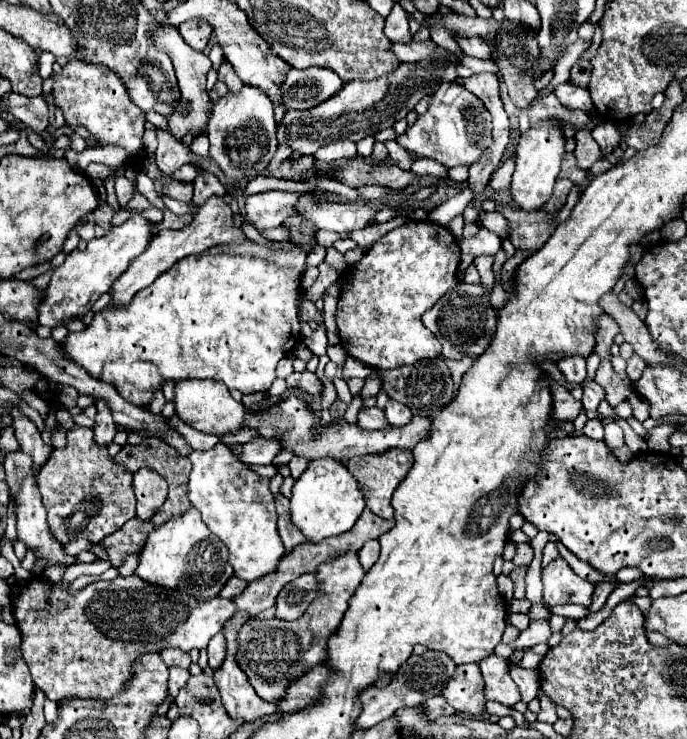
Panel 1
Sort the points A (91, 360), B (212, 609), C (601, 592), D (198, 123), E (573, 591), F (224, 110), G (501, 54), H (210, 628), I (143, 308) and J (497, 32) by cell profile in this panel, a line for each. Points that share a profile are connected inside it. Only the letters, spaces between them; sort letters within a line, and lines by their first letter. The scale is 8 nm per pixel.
A I
B H
C
D
E
F
G J

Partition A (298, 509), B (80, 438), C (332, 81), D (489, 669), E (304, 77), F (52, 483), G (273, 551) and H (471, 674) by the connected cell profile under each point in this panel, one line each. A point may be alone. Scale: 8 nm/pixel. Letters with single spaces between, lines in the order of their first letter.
A
B F
C E
D
G
H

